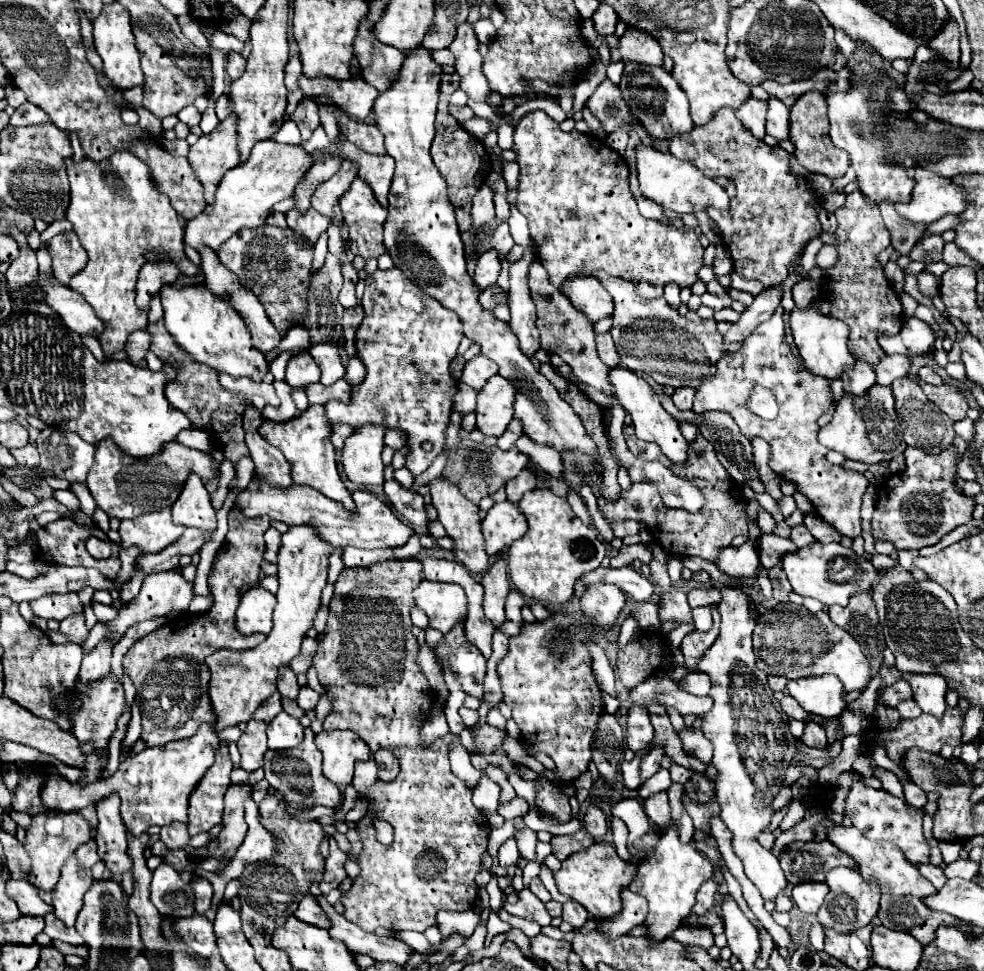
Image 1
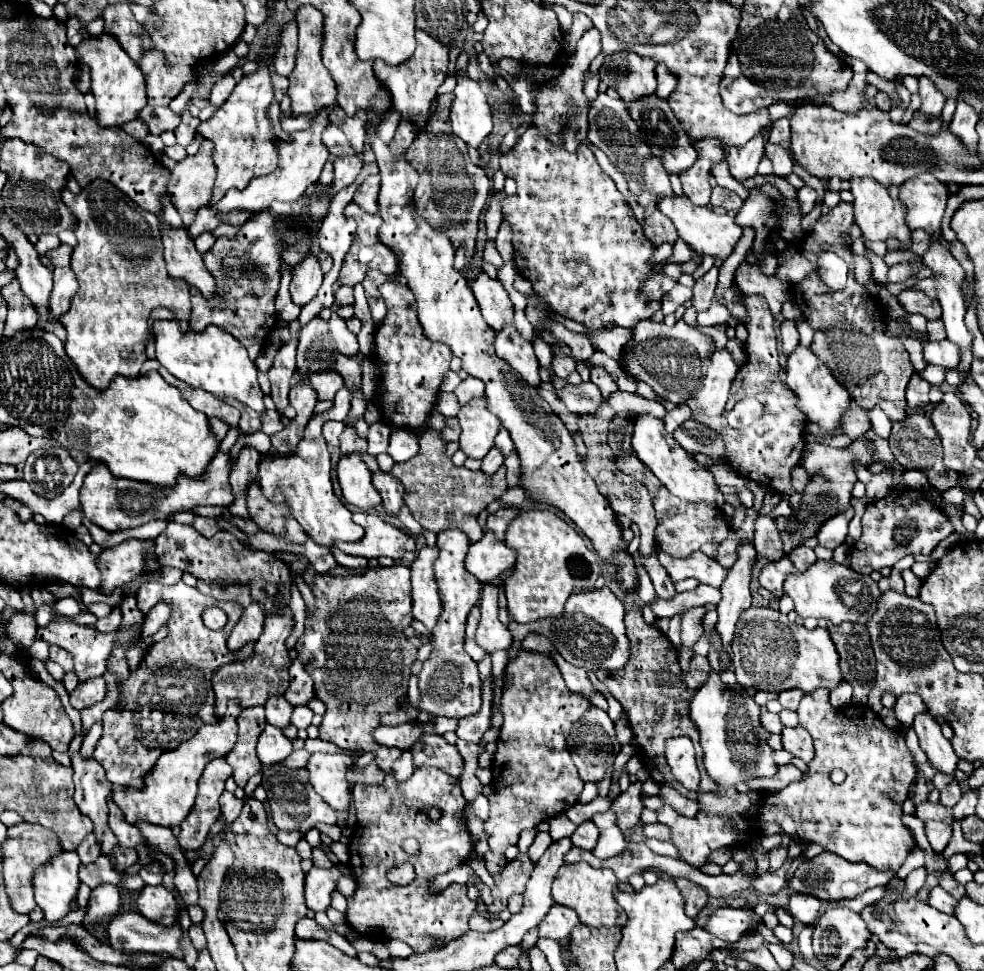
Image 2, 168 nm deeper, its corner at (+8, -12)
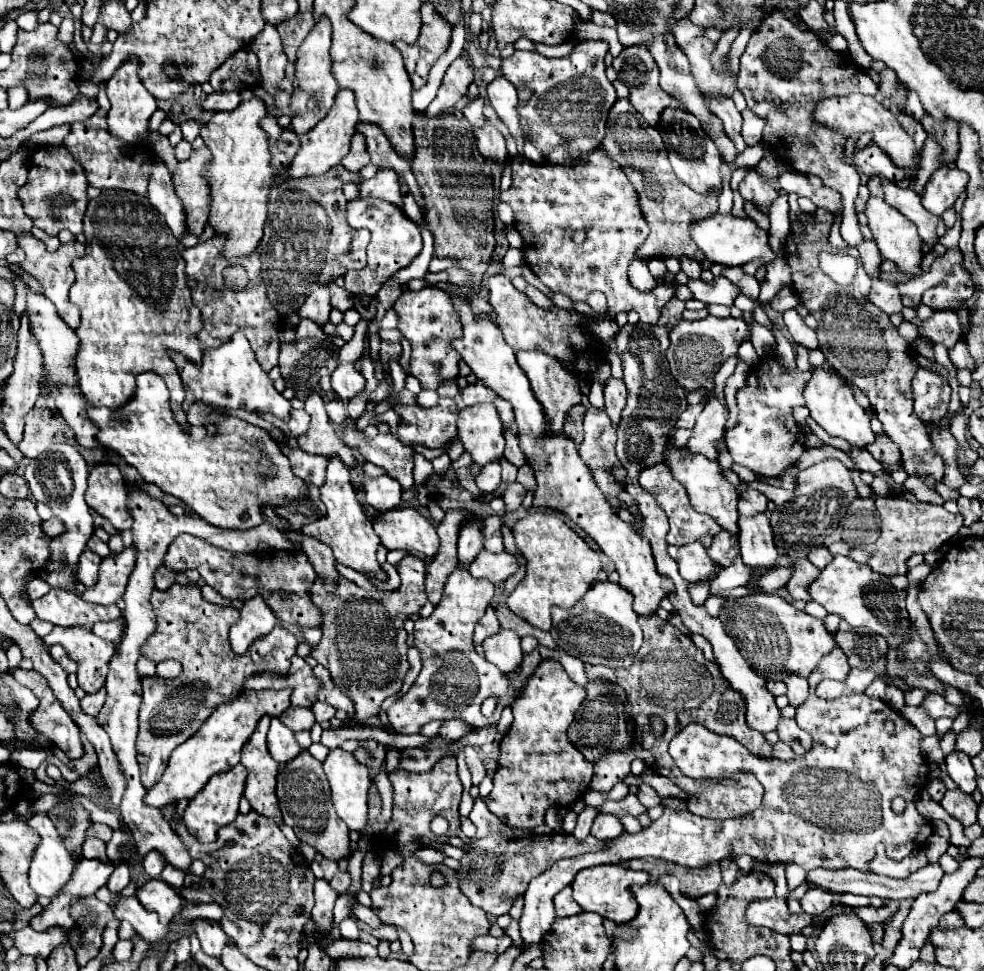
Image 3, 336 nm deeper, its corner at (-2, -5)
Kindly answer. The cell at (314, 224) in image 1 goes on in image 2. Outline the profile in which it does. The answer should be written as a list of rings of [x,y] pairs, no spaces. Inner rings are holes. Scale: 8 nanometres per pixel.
[[[307,252],[305,258],[301,258],[295,266],[293,266],[293,280],[291,280],[291,298],[295,304],[303,306],[309,300],[315,298],[321,280],[323,280],[323,272],[321,272],[321,264],[317,260],[315,254]]]

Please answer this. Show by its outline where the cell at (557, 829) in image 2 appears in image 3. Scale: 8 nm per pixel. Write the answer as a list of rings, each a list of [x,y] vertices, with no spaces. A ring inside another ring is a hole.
[[[627,795],[621,801],[605,801],[601,811],[611,813],[611,815],[633,815],[633,817],[637,817],[639,813],[645,813],[647,809],[639,803],[637,795]]]

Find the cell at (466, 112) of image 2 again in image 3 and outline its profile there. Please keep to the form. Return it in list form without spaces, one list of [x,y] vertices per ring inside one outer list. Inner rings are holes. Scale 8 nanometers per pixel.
[[[485,125],[485,129],[475,131],[477,137],[477,147],[479,153],[487,159],[493,159],[497,163],[505,163],[509,159],[507,155],[507,147],[505,147],[505,137],[493,127],[493,125]]]

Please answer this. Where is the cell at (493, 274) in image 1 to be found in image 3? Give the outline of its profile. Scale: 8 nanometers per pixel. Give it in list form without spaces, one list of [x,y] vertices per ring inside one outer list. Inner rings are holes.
[[[493,275],[487,279],[489,287],[489,303],[495,311],[495,321],[503,331],[505,341],[513,349],[541,349],[549,357],[561,361],[567,371],[571,371],[575,377],[585,379],[587,383],[599,381],[605,385],[611,377],[609,363],[601,359],[603,343],[591,333],[587,321],[597,321],[597,315],[583,315],[577,311],[565,311],[559,307],[553,309],[541,309],[535,303],[529,301],[525,293],[519,293],[511,279],[505,275]]]

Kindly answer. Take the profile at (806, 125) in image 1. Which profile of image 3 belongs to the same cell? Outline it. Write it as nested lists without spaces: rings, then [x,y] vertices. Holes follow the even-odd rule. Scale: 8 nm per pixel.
[[[861,93],[849,95],[849,97],[831,97],[817,105],[815,119],[819,119],[821,125],[827,125],[829,129],[857,129],[859,133],[873,133],[873,141],[903,169],[913,167],[913,155],[915,155],[915,143],[911,137],[901,129],[895,115],[885,109],[881,103],[875,101],[875,97],[867,97]]]

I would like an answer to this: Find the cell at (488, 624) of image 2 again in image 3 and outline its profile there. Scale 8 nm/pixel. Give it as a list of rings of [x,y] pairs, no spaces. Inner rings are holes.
[[[501,629],[501,633],[497,633],[495,637],[489,637],[487,641],[483,641],[485,659],[489,663],[493,663],[495,667],[499,667],[503,673],[515,671],[523,659],[523,651],[521,651],[519,641],[521,639],[517,633]]]

